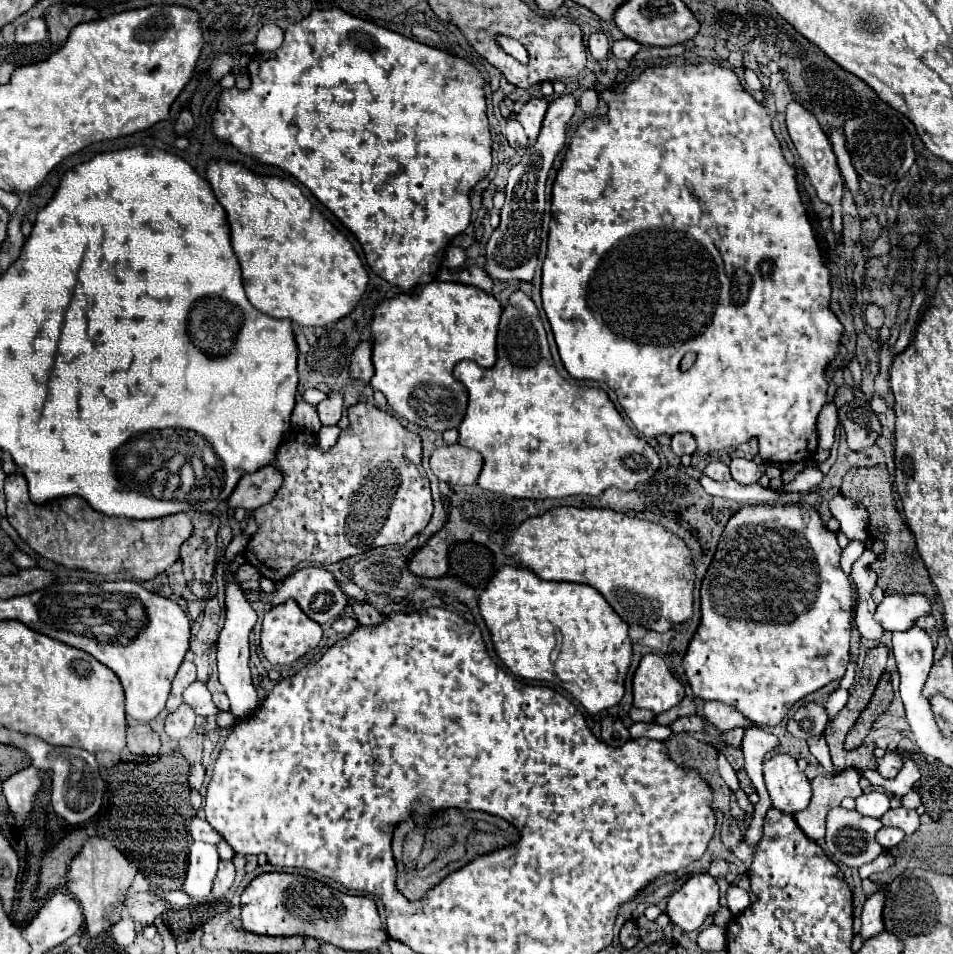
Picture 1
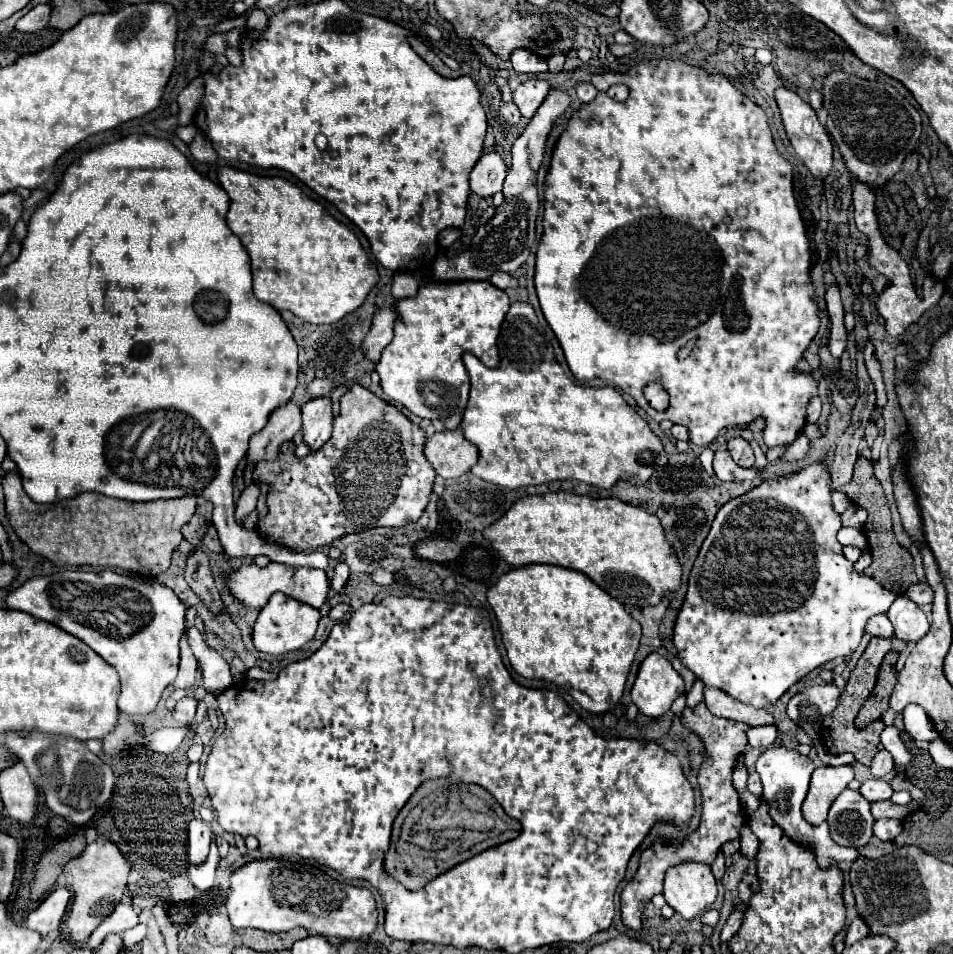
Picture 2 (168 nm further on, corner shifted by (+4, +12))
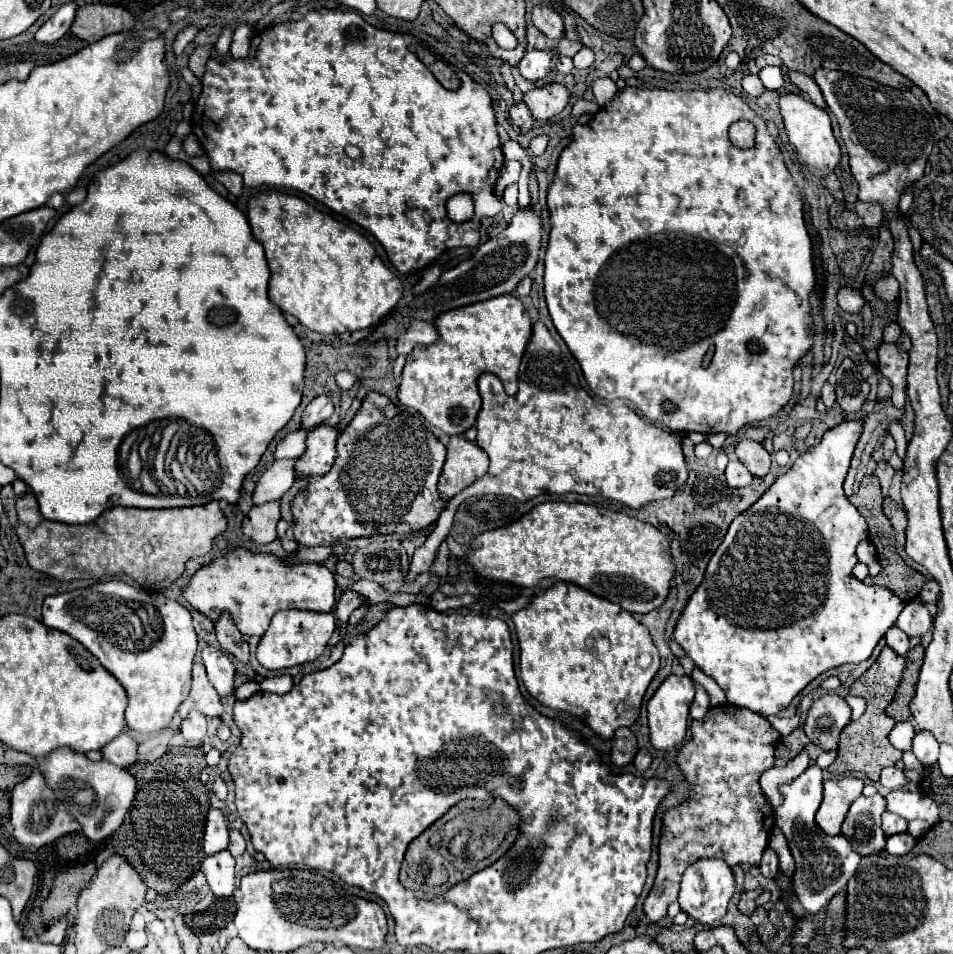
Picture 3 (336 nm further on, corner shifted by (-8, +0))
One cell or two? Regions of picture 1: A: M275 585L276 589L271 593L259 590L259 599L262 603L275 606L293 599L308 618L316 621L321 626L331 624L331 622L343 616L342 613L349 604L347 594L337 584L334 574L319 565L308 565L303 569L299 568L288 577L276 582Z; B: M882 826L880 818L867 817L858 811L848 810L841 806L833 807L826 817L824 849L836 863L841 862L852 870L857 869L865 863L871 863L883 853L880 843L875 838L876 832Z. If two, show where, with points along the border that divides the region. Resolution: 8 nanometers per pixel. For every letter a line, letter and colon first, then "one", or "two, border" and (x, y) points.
A: one
B: one

